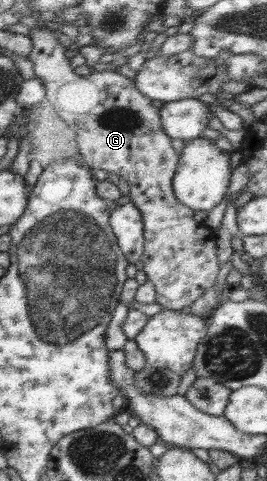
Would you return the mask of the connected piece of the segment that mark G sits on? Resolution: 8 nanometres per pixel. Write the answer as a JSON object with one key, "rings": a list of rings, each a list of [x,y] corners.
{"rings":[[[31,29],[30,40],[32,40],[32,53],[26,59],[28,74],[34,74],[35,77],[42,80],[44,83],[44,89],[46,89],[46,99],[49,104],[56,110],[57,114],[60,115],[70,128],[74,129],[77,133],[77,145],[79,153],[84,157],[86,166],[90,169],[105,170],[108,174],[117,174],[120,180],[126,181],[130,186],[129,197],[130,202],[140,210],[143,220],[143,255],[141,256],[142,270],[146,273],[147,280],[149,280],[155,286],[156,303],[158,303],[163,309],[174,310],[174,311],[187,311],[187,309],[193,305],[195,300],[198,300],[206,291],[215,286],[216,276],[220,265],[216,258],[216,235],[215,230],[208,227],[206,224],[199,223],[194,219],[194,210],[189,206],[182,204],[175,196],[173,191],[173,178],[178,168],[179,154],[170,144],[170,136],[165,133],[163,126],[161,125],[160,112],[158,108],[152,106],[152,99],[142,94],[138,88],[133,84],[131,80],[122,76],[118,72],[92,72],[89,76],[79,76],[74,73],[72,66],[70,65],[70,56],[67,48],[61,45],[60,36],[55,36],[55,33],[49,31],[49,29]]]}

